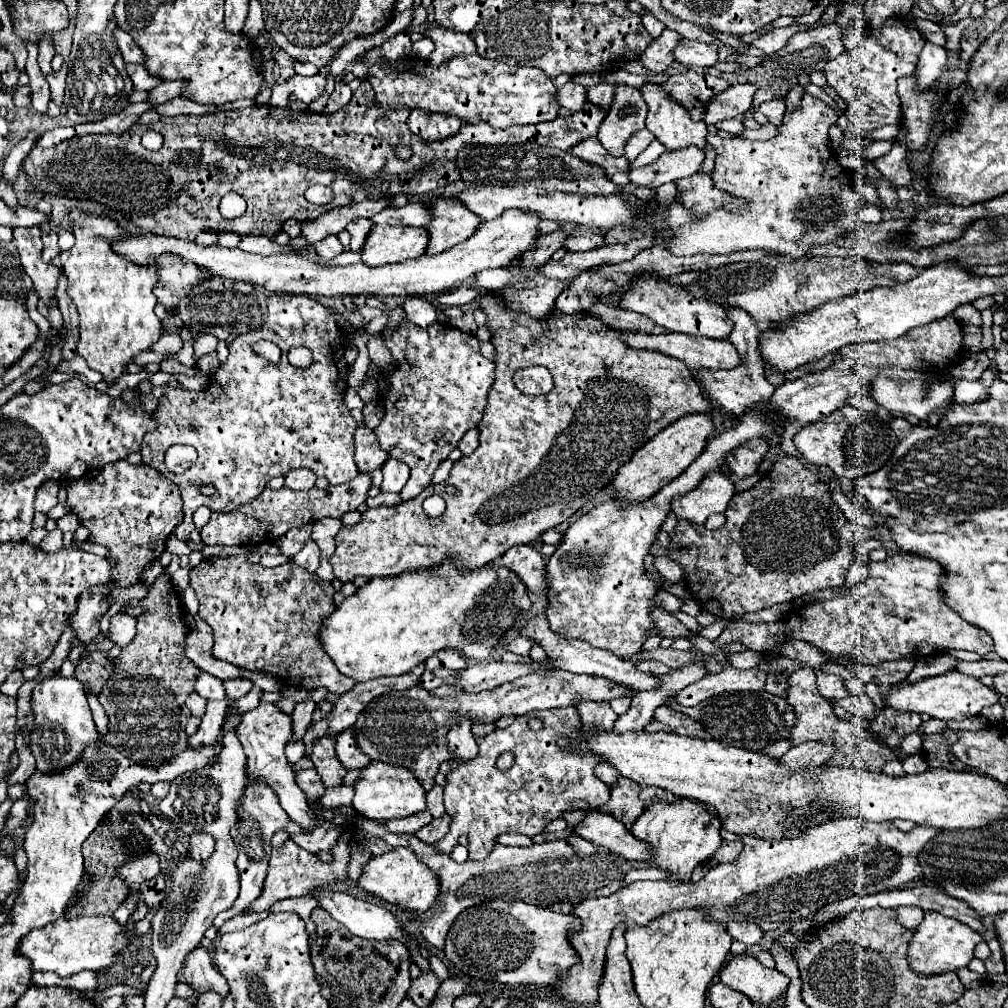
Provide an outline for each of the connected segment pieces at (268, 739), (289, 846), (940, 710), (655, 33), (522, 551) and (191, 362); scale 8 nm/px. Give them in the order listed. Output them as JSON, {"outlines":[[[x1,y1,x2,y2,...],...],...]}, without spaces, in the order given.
{"outlines":[[[261,702,255,710,249,710,249,712,243,714,241,724,237,726,237,736,239,736,239,740,241,740,243,748,245,748,249,780,255,782,255,780,263,778,271,786,271,790,277,794,279,804,289,814,289,818,299,822,305,830,313,830,315,814,311,812,305,794,295,784,295,776,293,776,291,764,287,762,287,758,283,754,285,744,291,738,291,714,281,712,277,708,277,704,273,704,273,702]],[[347,828,339,836,337,844,331,850,333,862,321,862,317,854,303,850,291,838,285,842,285,846,273,848,271,850,271,858,269,858,269,870,267,870,263,894,251,904,249,910,263,912,277,900,293,898,293,896,305,896,305,894,309,894,315,888,321,888,321,886,327,886,327,884,333,884,333,882,345,882,347,880,347,866,349,866,349,858,351,858,351,842,353,840,357,840,357,830,355,828]],[[959,672,931,676,931,678,919,680,915,684,899,684,899,686,893,686,889,696,887,696,887,706,895,708,895,710,929,714,931,718,941,718,941,720,973,718,983,708,991,708,997,702,999,702,999,694,995,688,987,688,979,680,965,676,965,674,959,674]],[[643,12,643,14,639,14,641,16,641,20,643,20,643,24,647,26,647,30,649,30,649,34,653,36,653,38,659,38,661,36,661,32,663,32,663,22,659,22,655,16,651,16,651,12]],[[531,544,509,548,501,558,495,560,495,564,517,572,519,578,525,582,525,586,533,594,539,594,541,598,549,600,545,560,543,560,541,552,537,552]],[[183,328,183,330,181,330,181,338,183,338,183,348,179,350,177,360,179,360,183,366,193,368,193,366,195,366,195,352,193,352,193,338,191,338,189,328]]]}

